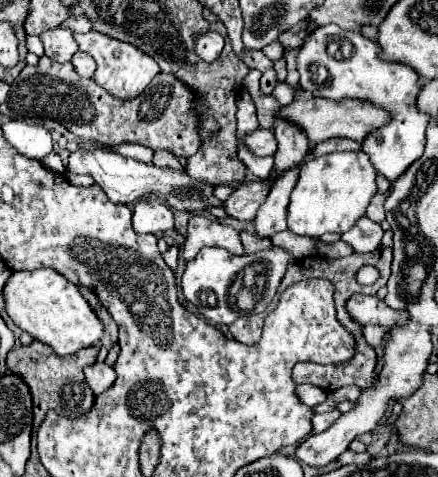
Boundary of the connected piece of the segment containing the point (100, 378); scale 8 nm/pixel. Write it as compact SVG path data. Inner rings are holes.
M96 362L92 366L86 366L84 368L84 374L86 374L86 382L90 384L90 388L92 388L94 394L104 392L116 380L114 368L108 366L108 364L104 364L104 362Z

